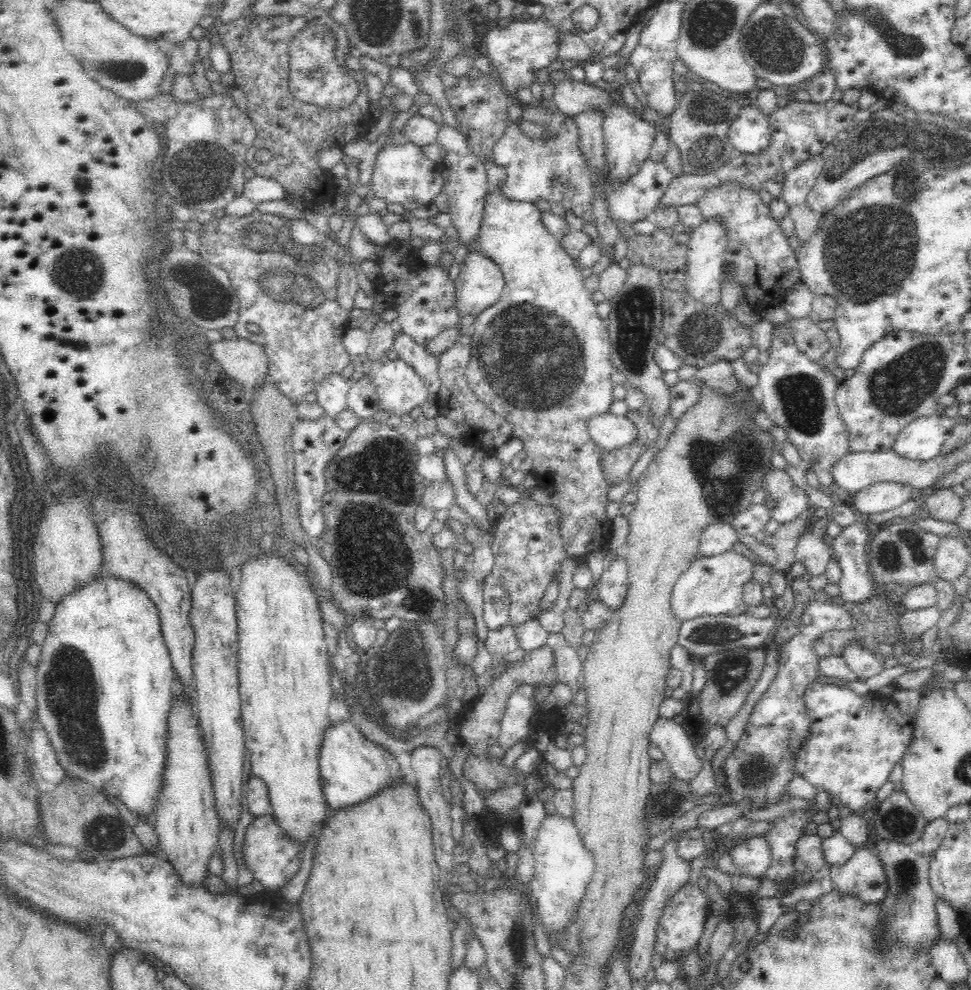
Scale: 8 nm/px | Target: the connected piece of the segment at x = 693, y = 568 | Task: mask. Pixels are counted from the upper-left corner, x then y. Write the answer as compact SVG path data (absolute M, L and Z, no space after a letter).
M737 548L720 556L700 557L680 575L671 596L672 612L681 621L704 615L736 616L746 612L743 586L753 579L752 560L743 549Z

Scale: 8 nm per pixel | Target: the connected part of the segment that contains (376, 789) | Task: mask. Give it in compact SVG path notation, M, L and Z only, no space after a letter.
M350 718L338 721L338 724L334 724L334 726L330 724L330 728L324 731L319 754L319 767L322 791L324 791L326 803L330 804L330 813L340 811L344 807L364 803L367 799L384 791L390 783L396 783L399 779L405 778L400 770L400 764L396 761L396 756L382 745L369 739L366 740L366 737L362 736L362 732L352 723Z

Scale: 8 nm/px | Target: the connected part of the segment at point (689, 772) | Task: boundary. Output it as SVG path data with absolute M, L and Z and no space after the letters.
M658 717L649 740L661 750L664 760L671 768L674 778L687 784L703 769L703 759L696 755L694 744L688 734L672 718Z

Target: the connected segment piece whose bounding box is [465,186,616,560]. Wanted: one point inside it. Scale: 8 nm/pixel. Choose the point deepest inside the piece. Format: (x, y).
(541, 356)

